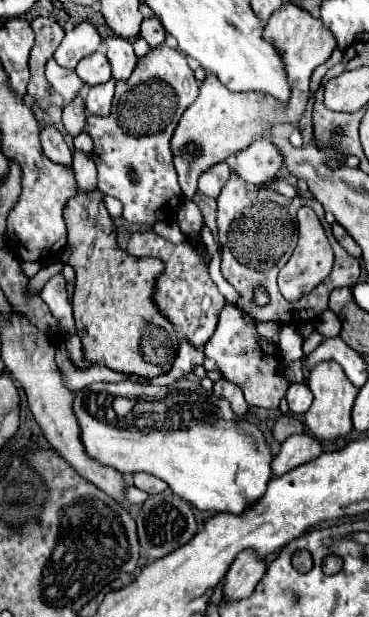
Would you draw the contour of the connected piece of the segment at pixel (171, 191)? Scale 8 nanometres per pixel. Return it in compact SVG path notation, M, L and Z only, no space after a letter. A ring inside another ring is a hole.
M156 46L146 56L138 58L138 66L128 80L116 82L116 94L112 102L112 114L108 116L88 116L86 118L86 132L94 142L92 160L98 168L98 190L102 194L114 196L122 202L122 218L130 224L152 224L160 220L162 210L176 212L182 204L184 196L176 178L176 170L172 164L172 148L170 140L176 130L178 120L182 118L184 110L196 100L198 84L194 80L194 72L190 70L186 56L174 48Z

